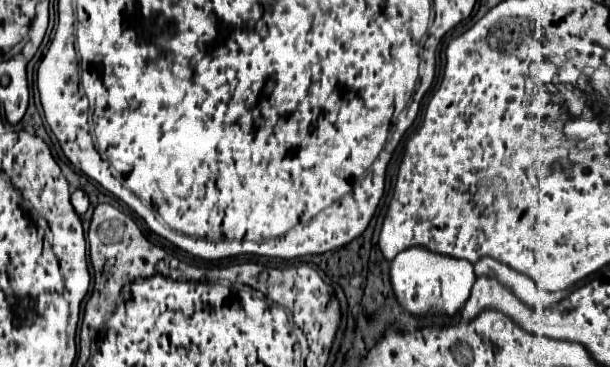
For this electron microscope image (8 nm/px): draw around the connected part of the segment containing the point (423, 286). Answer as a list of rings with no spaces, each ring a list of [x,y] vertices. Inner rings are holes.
[[[411,246],[397,254],[391,262],[391,282],[397,300],[411,314],[439,312],[439,314],[457,314],[465,300],[469,298],[471,286],[475,282],[473,264],[461,258],[449,258],[447,254],[437,254],[433,250],[425,250],[423,246]]]

